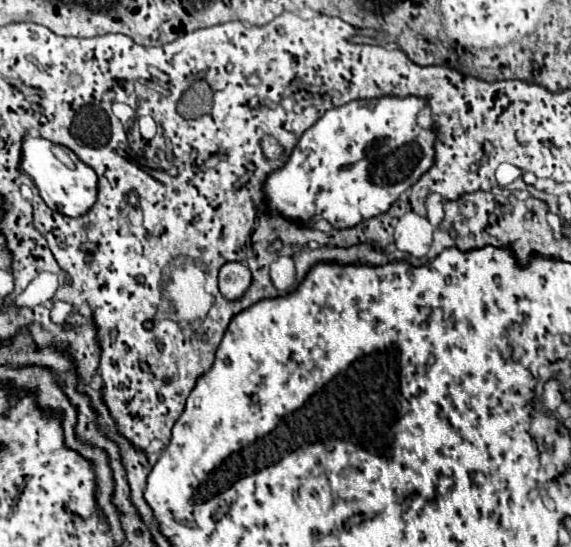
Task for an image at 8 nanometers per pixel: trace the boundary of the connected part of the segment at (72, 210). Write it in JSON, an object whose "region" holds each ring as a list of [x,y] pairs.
{"region":[[[26,135],[22,141],[20,167],[26,175],[32,177],[34,185],[40,191],[40,197],[52,211],[58,211],[68,217],[80,217],[96,201],[96,173],[65,146],[53,144],[42,137]]]}

